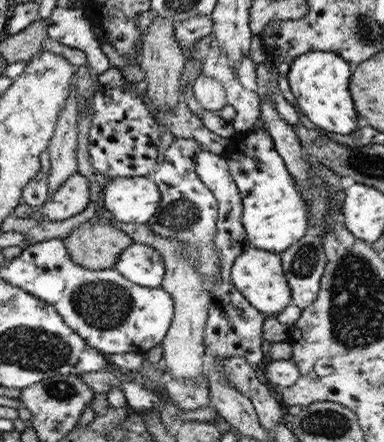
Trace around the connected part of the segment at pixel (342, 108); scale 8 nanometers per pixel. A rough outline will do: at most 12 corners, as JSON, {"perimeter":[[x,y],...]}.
{"perimeter":[[333,52],[293,60],[291,92],[322,132],[359,127],[349,63]]}

